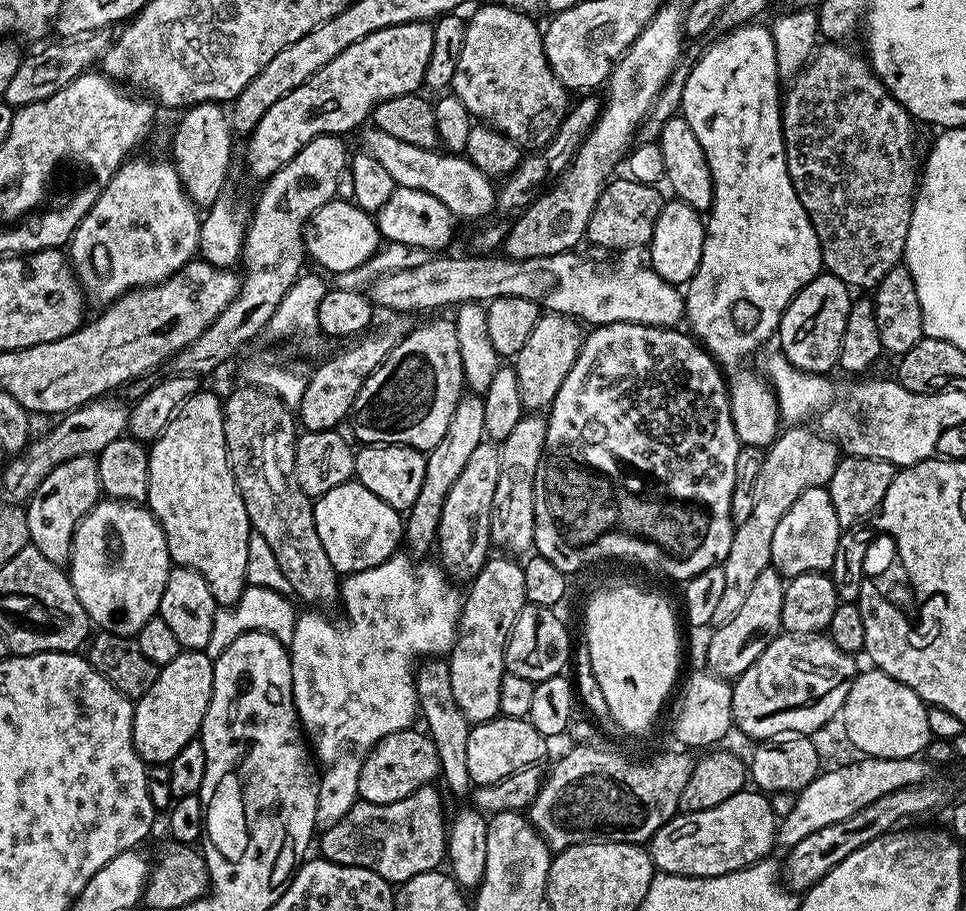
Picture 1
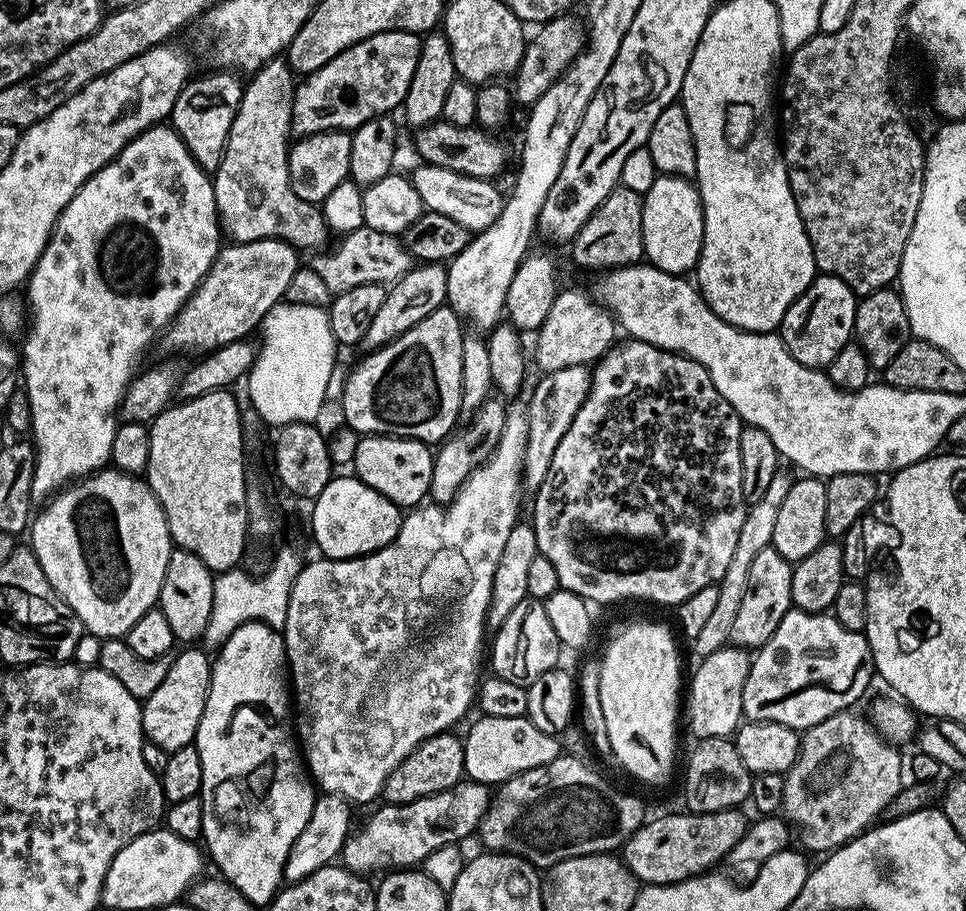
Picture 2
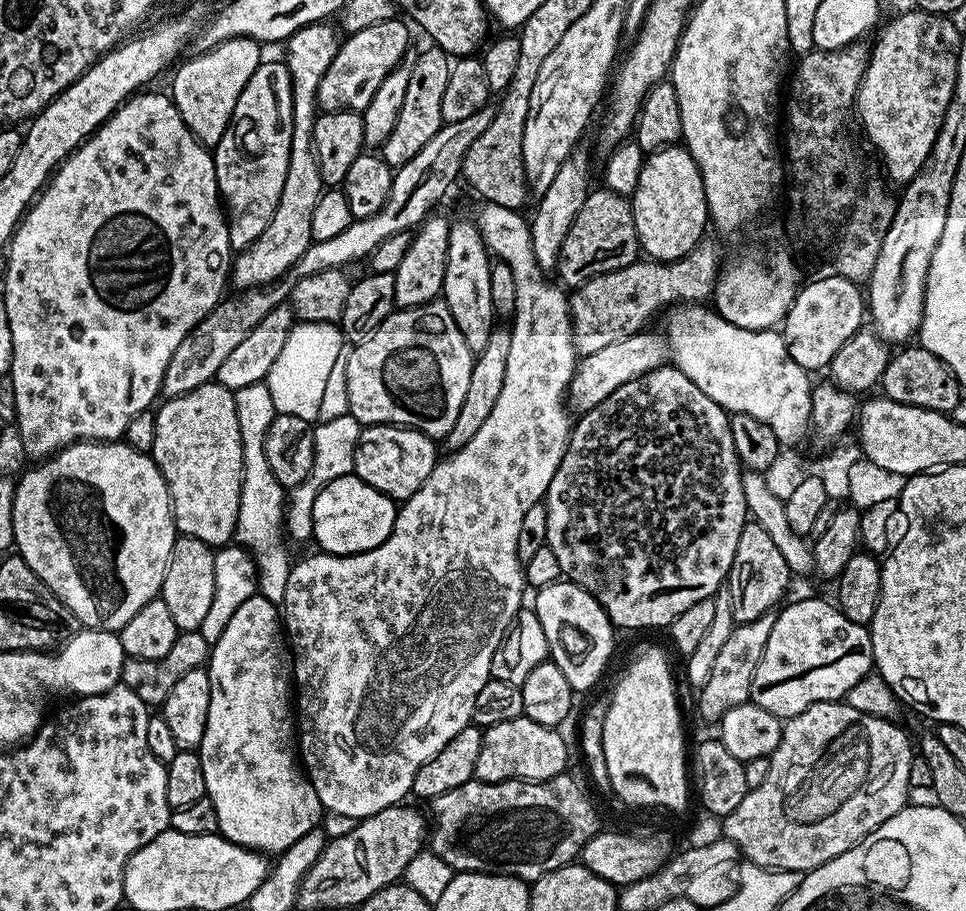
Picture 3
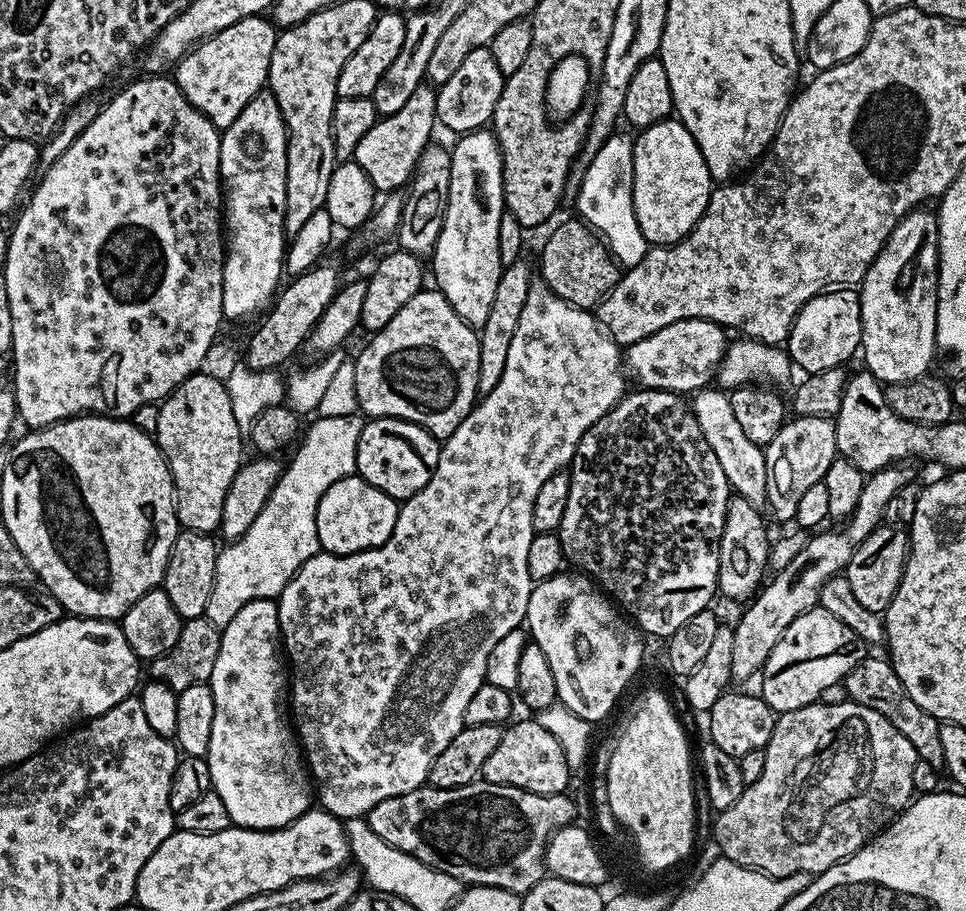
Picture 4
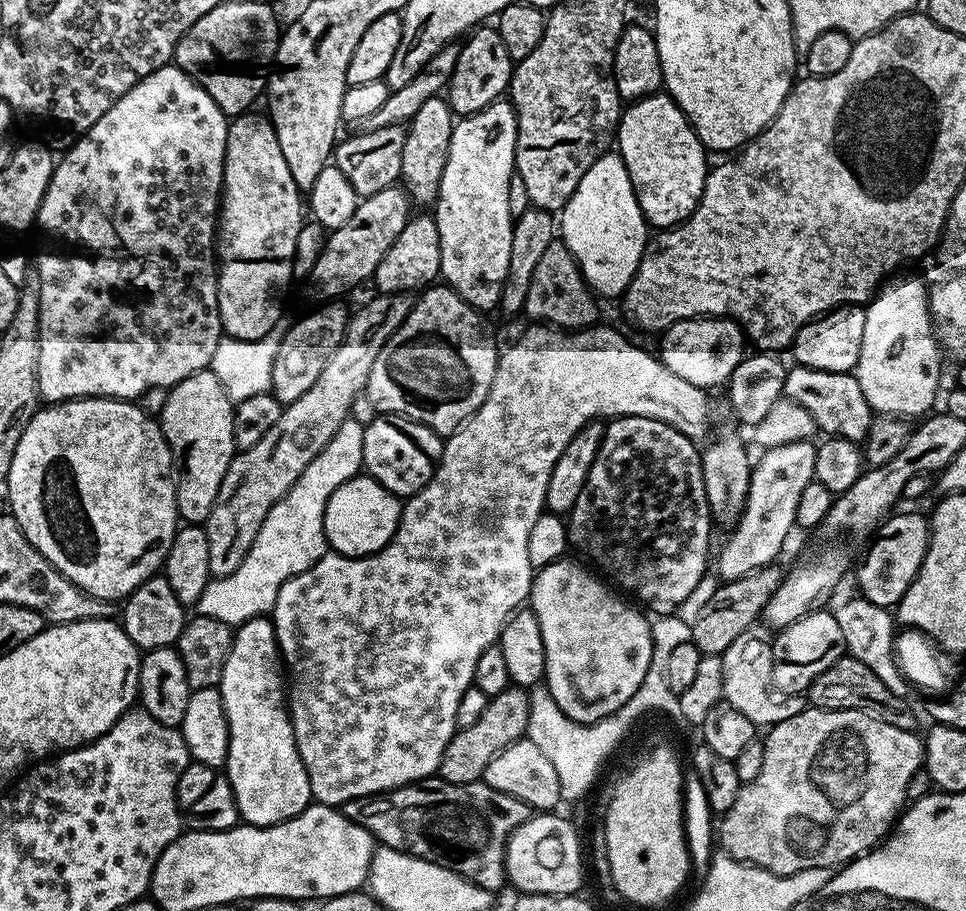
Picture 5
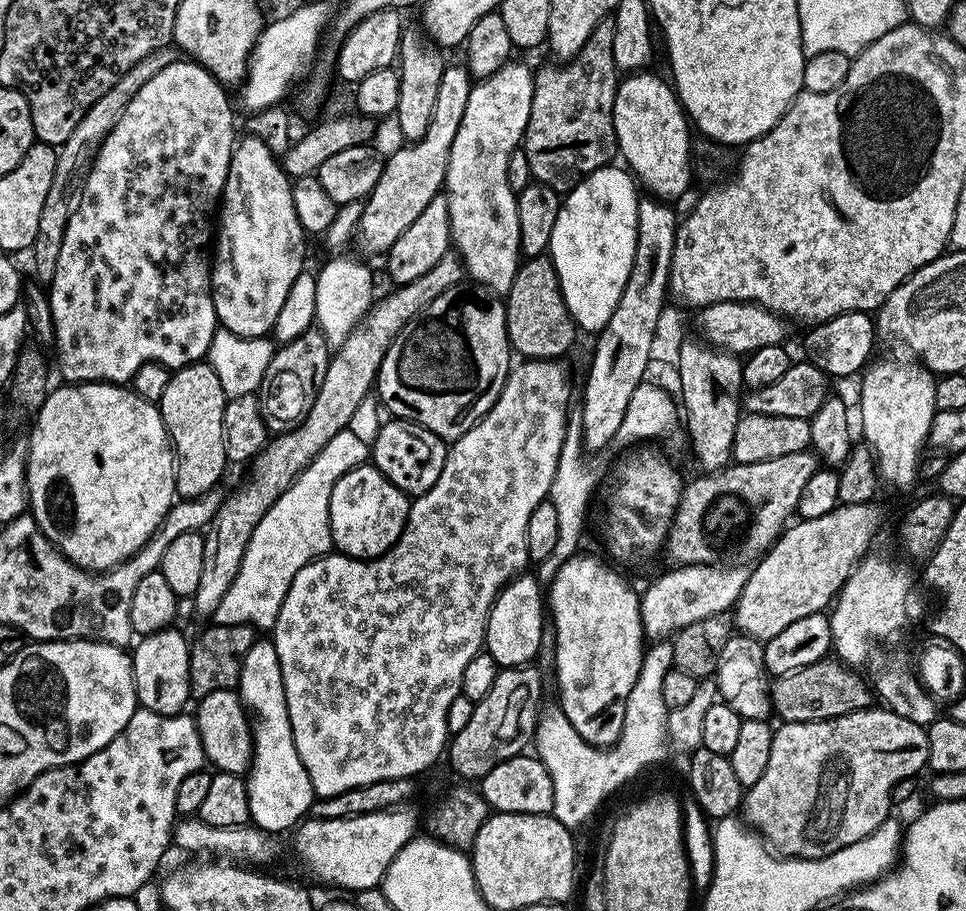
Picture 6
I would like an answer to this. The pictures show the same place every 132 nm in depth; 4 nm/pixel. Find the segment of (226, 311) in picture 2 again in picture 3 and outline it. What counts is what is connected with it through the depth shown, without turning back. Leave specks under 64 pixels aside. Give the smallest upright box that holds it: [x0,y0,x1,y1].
[230,22,342,289]

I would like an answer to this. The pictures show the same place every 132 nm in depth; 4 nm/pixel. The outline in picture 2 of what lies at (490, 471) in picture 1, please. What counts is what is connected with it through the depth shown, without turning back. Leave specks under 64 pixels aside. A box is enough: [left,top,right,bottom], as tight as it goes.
[428,399,508,506]

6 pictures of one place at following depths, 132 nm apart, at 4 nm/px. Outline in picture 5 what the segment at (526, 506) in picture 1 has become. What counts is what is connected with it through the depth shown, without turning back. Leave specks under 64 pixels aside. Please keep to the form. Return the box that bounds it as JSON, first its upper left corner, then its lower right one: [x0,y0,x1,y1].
[659,316,746,390]

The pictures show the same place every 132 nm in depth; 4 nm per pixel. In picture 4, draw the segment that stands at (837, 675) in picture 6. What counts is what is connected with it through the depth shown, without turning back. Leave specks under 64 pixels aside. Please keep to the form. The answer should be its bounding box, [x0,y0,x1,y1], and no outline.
[842,655,943,770]

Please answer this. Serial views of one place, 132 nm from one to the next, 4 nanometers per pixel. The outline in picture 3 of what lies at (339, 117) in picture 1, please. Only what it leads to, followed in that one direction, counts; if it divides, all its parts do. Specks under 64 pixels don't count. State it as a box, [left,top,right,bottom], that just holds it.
[317,18,409,113]

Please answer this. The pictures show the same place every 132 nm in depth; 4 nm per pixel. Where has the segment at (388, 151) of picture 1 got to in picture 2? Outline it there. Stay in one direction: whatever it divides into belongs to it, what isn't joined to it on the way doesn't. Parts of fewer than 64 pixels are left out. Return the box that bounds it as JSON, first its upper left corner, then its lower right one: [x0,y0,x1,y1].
[410,163,505,234]

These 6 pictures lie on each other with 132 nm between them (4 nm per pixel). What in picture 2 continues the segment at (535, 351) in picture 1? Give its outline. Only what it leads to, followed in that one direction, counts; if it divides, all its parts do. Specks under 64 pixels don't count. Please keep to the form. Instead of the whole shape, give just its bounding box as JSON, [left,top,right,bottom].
[534,288,618,373]

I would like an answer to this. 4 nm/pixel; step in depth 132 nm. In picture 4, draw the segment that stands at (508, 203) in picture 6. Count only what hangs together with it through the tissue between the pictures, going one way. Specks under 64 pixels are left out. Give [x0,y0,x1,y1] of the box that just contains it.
[430,130,505,329]

